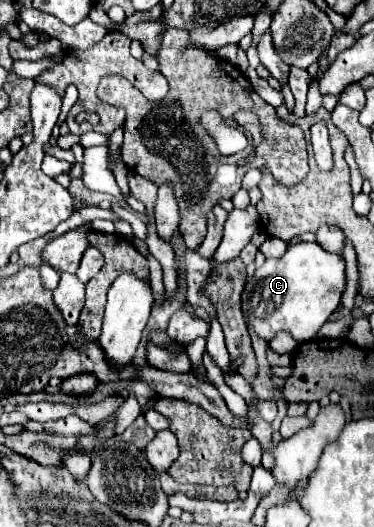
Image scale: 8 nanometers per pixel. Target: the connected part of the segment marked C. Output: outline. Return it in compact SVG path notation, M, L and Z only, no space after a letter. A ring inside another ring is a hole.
M316 242L290 244L282 258L268 258L264 266L258 268L256 274L250 278L242 294L242 312L244 316L250 318L250 324L254 326L256 334L266 340L270 340L276 332L286 330L298 342L310 342L316 336L316 332L328 322L332 312L336 312L336 308L340 306L344 288L346 288L346 262L340 254L326 252Z

